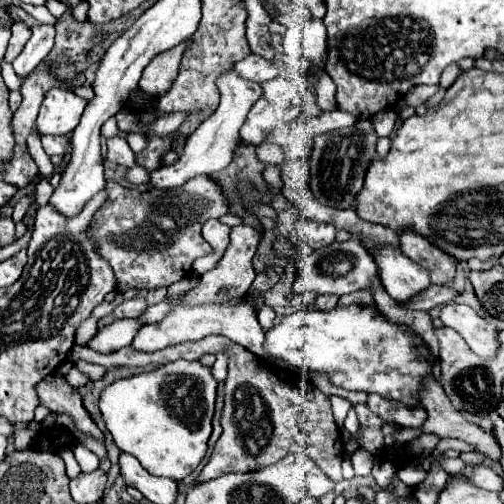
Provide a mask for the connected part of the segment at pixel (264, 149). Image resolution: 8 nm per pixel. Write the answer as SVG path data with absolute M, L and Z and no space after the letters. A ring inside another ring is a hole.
M270 143L258 145L258 157L260 157L260 161L264 161L264 163L274 163L274 165L280 165L280 163L284 161L282 149L280 149L278 145L270 145Z

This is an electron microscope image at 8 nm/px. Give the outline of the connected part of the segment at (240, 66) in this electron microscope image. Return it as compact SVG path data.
M248 55L246 59L242 59L240 63L234 65L234 71L240 77L250 79L254 83L264 83L278 75L278 69L268 59L260 57L260 55Z

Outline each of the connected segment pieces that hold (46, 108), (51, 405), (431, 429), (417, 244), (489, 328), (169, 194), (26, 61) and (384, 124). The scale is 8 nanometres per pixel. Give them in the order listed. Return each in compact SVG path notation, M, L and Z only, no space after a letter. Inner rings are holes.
M48 89L36 119L38 131L42 135L70 135L78 127L86 105L88 101L70 89Z
M52 373L50 377L44 377L36 385L36 393L38 393L40 405L48 407L54 413L68 415L80 433L90 435L94 439L104 439L102 431L96 427L96 423L90 419L90 415L82 407L80 393L74 391L60 373Z
M432 373L422 379L422 405L426 405L428 421L424 423L426 433L436 433L438 437L454 437L476 445L476 449L488 455L492 461L500 461L500 445L492 433L482 431L478 425L466 421L448 401L442 385Z
M404 231L400 235L400 247L406 253L406 257L418 261L418 265L422 265L430 273L432 283L448 285L454 279L456 259L430 245L424 237L412 231Z
M448 303L440 311L440 321L446 327L456 329L480 357L492 357L496 353L496 325L478 317L478 313L468 305Z
M208 175L192 177L172 189L150 189L150 201L148 193L124 187L114 179L106 181L104 191L108 199L94 213L88 237L96 243L100 257L110 263L120 293L128 289L156 291L186 277L194 259L212 253L208 241L200 235L202 223L228 213L220 187ZM152 217L168 217L168 225L156 225Z
M34 25L30 27L32 37L28 39L24 51L14 59L14 71L20 77L30 75L38 63L44 61L44 57L50 53L54 45L54 25Z
M388 111L388 113L376 113L370 121L372 121L372 125L374 125L374 131L376 131L380 137L388 137L388 135L394 131L394 127L396 127L398 117L396 117L394 111Z

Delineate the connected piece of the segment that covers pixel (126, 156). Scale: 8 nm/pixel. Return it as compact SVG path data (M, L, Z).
M112 137L108 139L108 159L124 165L124 167L134 167L136 165L136 153L130 149L130 145L126 143L126 139L122 137Z

